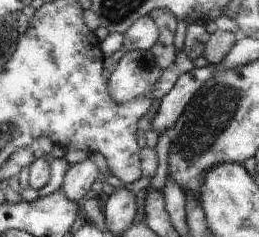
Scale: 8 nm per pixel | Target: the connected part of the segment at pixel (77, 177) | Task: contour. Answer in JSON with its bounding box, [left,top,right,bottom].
[61,159,101,203]

